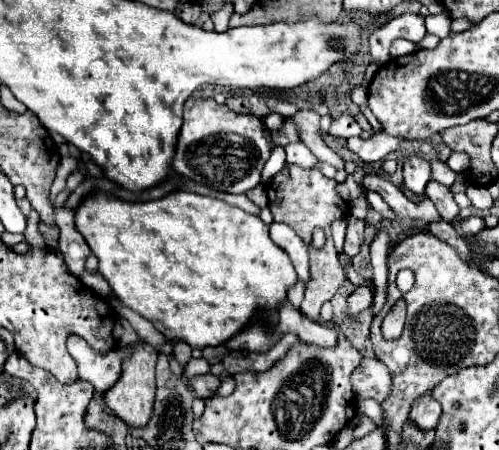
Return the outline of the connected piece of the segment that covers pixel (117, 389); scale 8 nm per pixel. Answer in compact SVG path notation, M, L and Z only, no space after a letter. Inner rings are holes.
M135 343L135 353L123 363L121 379L105 393L105 405L129 427L143 427L151 419L151 409L155 401L155 363L157 351L149 345Z

